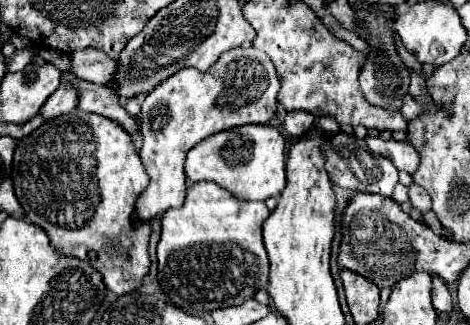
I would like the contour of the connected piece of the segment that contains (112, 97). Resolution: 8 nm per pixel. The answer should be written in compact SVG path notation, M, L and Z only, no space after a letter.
M63 73L63 81L67 81L67 79L71 79L71 83L75 83L75 87L79 91L79 109L89 111L89 113L99 113L103 117L117 121L131 137L139 135L137 119L127 113L127 109L123 107L121 99L115 91L111 91L103 85L81 81L73 73Z

